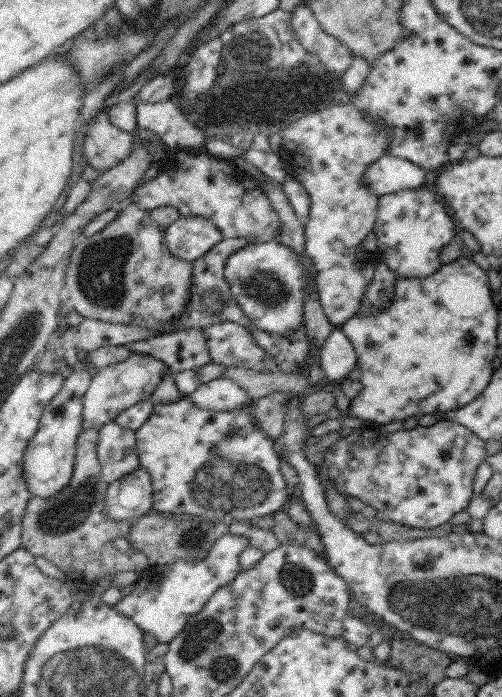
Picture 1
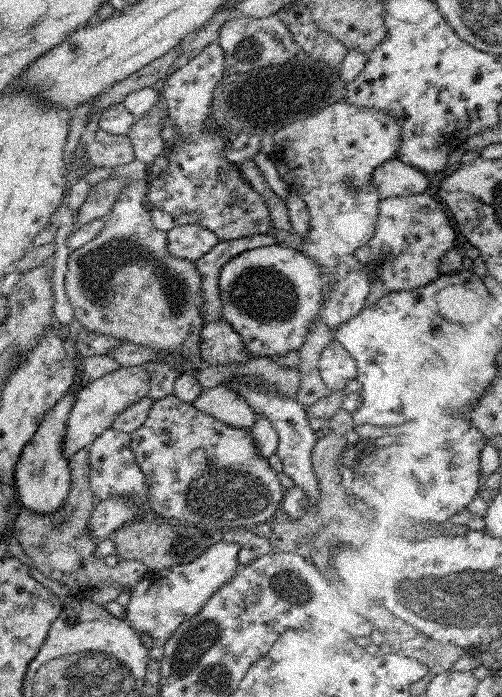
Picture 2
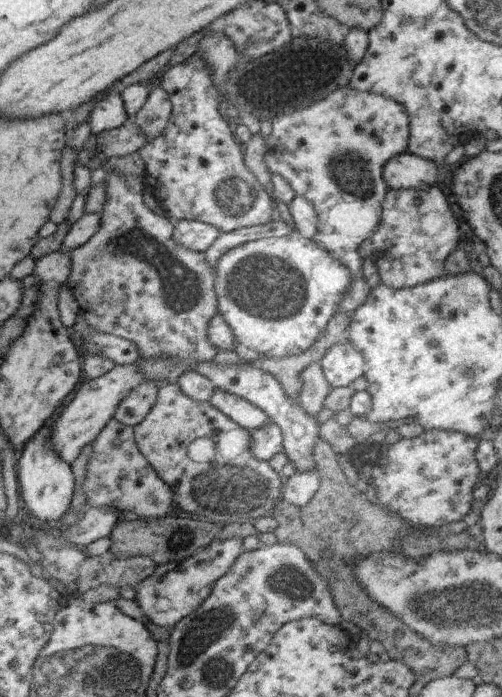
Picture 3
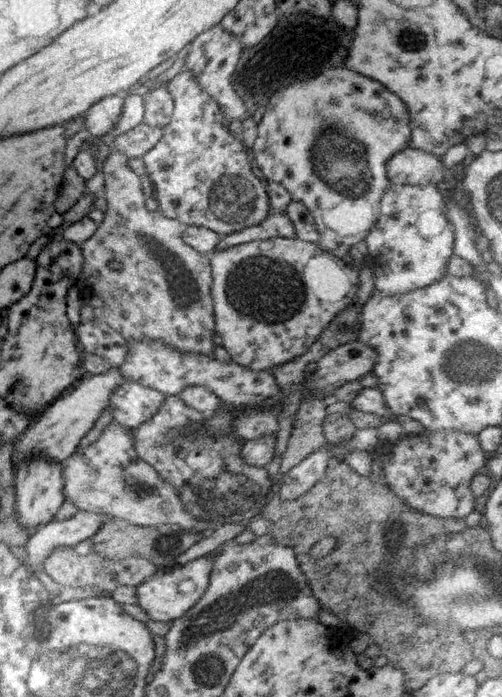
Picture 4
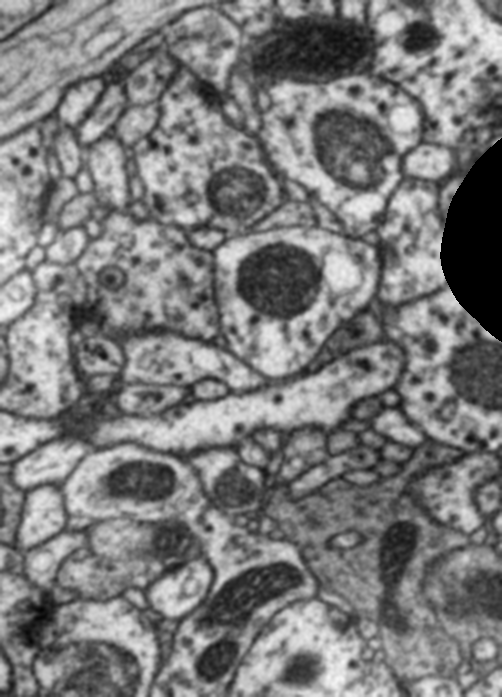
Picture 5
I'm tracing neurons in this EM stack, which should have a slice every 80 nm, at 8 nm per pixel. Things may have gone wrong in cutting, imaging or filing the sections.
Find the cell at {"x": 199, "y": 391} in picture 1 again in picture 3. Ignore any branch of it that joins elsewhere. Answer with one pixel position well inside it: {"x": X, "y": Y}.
{"x": 245, "y": 415}

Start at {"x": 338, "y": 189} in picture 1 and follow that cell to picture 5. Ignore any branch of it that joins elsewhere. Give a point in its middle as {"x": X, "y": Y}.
{"x": 343, "y": 141}

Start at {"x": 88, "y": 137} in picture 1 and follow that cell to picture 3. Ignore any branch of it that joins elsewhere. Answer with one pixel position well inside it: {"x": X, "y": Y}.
{"x": 126, "y": 140}

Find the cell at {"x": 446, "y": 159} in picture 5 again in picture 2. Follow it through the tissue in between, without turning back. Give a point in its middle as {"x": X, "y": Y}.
{"x": 392, "y": 179}

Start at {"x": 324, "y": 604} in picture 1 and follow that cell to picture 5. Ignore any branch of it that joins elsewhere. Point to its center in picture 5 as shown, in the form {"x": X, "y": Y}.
{"x": 257, "y": 578}

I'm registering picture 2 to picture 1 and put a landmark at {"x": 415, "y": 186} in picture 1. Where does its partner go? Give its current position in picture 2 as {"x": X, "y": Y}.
{"x": 412, "y": 192}

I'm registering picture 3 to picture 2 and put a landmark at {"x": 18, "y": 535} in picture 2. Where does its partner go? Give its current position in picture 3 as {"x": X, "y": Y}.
{"x": 21, "y": 529}

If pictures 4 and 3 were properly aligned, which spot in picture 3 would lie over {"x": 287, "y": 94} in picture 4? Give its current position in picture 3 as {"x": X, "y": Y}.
{"x": 295, "y": 104}

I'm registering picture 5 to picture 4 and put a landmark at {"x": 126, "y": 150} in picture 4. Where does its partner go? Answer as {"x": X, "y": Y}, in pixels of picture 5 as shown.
{"x": 113, "y": 144}

